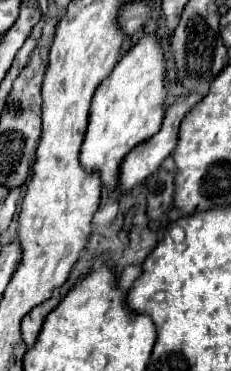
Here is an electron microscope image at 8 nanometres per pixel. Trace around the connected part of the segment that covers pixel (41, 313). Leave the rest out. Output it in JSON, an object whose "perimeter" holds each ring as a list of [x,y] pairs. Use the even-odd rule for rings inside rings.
{"perimeter":[[[52,296],[50,300],[42,302],[38,308],[32,308],[32,310],[24,316],[24,320],[22,320],[22,338],[24,338],[24,342],[26,342],[28,348],[34,346],[34,342],[36,342],[36,338],[38,338],[38,334],[40,334],[40,328],[42,328],[44,318],[48,316],[50,310],[54,310],[54,308],[58,306],[60,300],[62,300],[62,296]]]}

